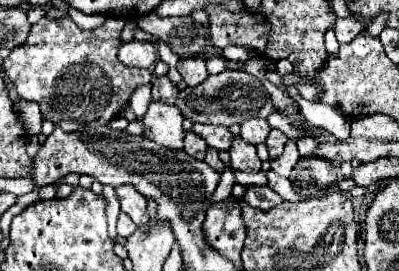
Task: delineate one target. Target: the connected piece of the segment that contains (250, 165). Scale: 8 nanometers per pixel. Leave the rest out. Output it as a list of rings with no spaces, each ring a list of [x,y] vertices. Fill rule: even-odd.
[[[234,137],[230,157],[232,157],[232,169],[236,171],[260,171],[262,169],[262,161],[256,155],[256,147],[250,143],[244,143],[240,137]]]

